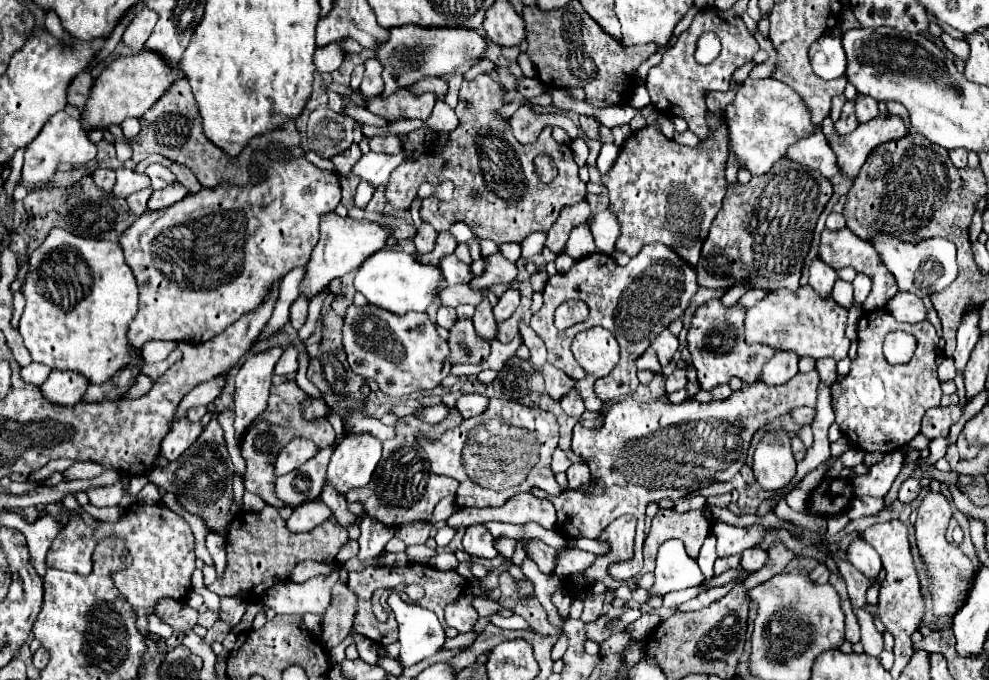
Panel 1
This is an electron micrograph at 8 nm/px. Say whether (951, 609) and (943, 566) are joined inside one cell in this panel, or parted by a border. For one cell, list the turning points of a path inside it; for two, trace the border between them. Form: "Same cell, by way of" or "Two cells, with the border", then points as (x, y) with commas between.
Same cell, by way of (948, 588)

